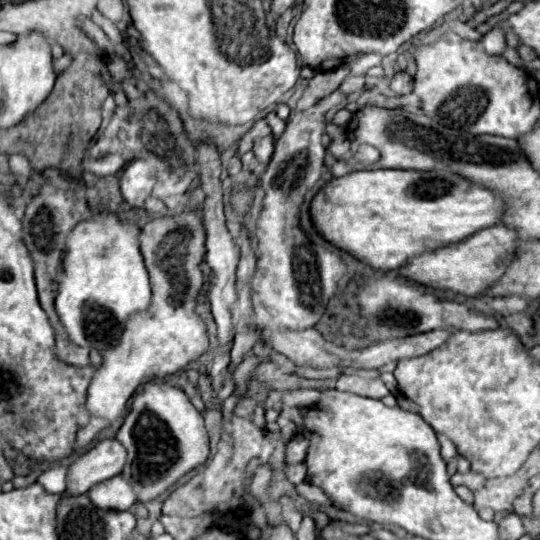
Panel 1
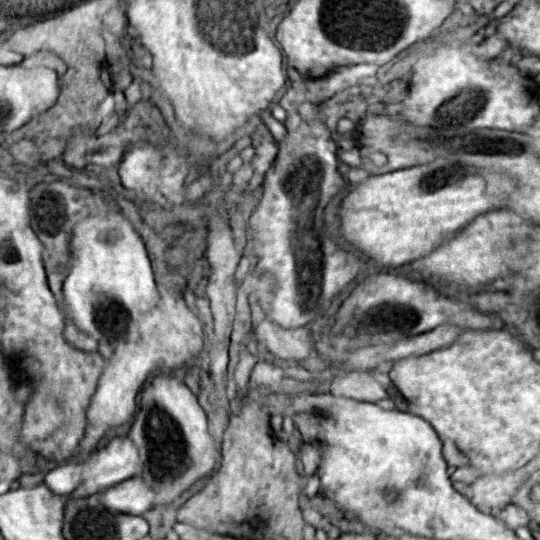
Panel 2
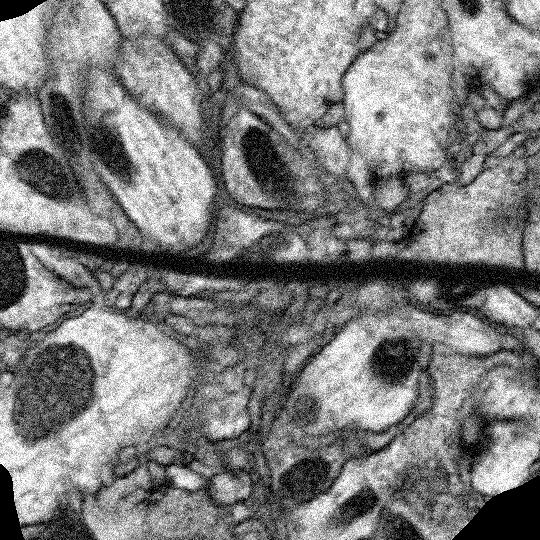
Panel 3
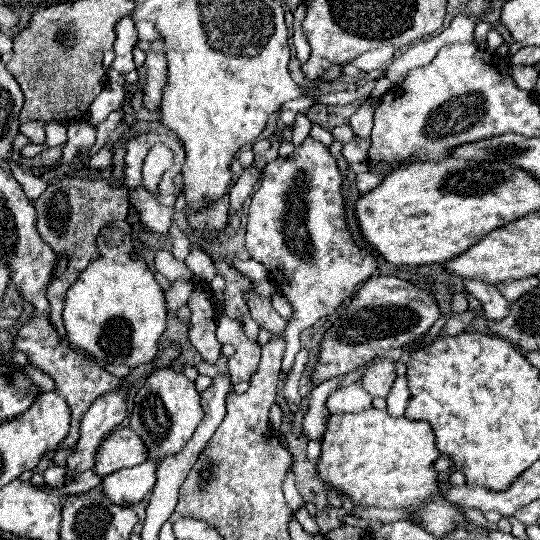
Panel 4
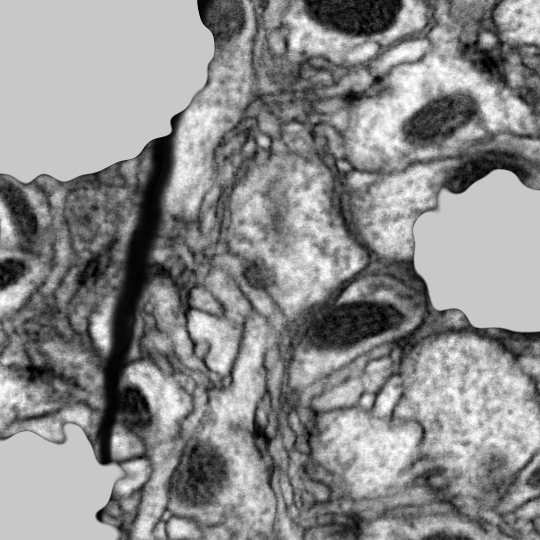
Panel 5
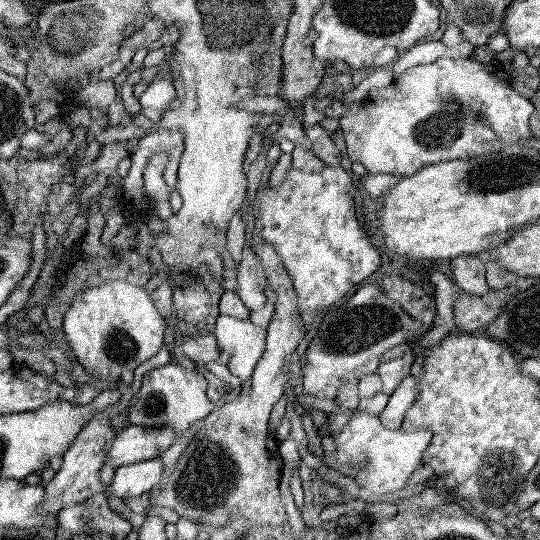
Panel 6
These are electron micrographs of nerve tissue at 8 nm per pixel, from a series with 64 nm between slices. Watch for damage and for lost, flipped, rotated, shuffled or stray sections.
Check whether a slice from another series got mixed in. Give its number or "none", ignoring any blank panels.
none

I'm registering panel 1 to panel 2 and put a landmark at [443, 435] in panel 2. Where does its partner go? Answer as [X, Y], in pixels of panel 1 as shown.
[442, 436]

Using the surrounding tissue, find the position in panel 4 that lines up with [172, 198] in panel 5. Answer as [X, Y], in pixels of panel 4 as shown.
[201, 204]

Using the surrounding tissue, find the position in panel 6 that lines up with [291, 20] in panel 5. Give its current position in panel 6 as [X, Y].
[317, 25]

